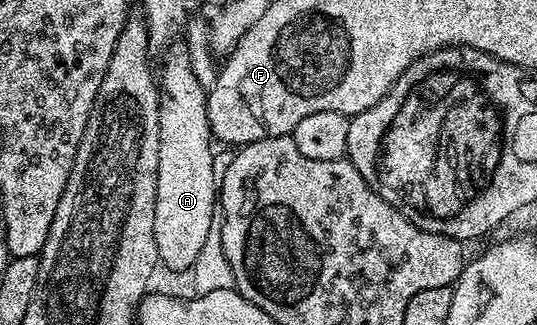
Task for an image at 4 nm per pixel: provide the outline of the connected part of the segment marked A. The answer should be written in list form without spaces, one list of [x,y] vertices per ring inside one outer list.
[[[174,42],[169,45],[164,53],[163,59],[159,64],[159,174],[157,175],[157,185],[155,186],[155,246],[157,247],[157,258],[162,265],[165,264],[173,272],[188,273],[193,267],[195,258],[199,258],[199,250],[203,250],[203,242],[207,242],[207,233],[211,231],[211,218],[214,212],[219,208],[219,168],[213,165],[213,147],[215,141],[213,139],[213,131],[209,125],[209,115],[207,114],[207,102],[209,101],[209,93],[207,88],[200,84],[195,76],[195,72],[191,66],[191,58],[186,45],[181,42]]]

